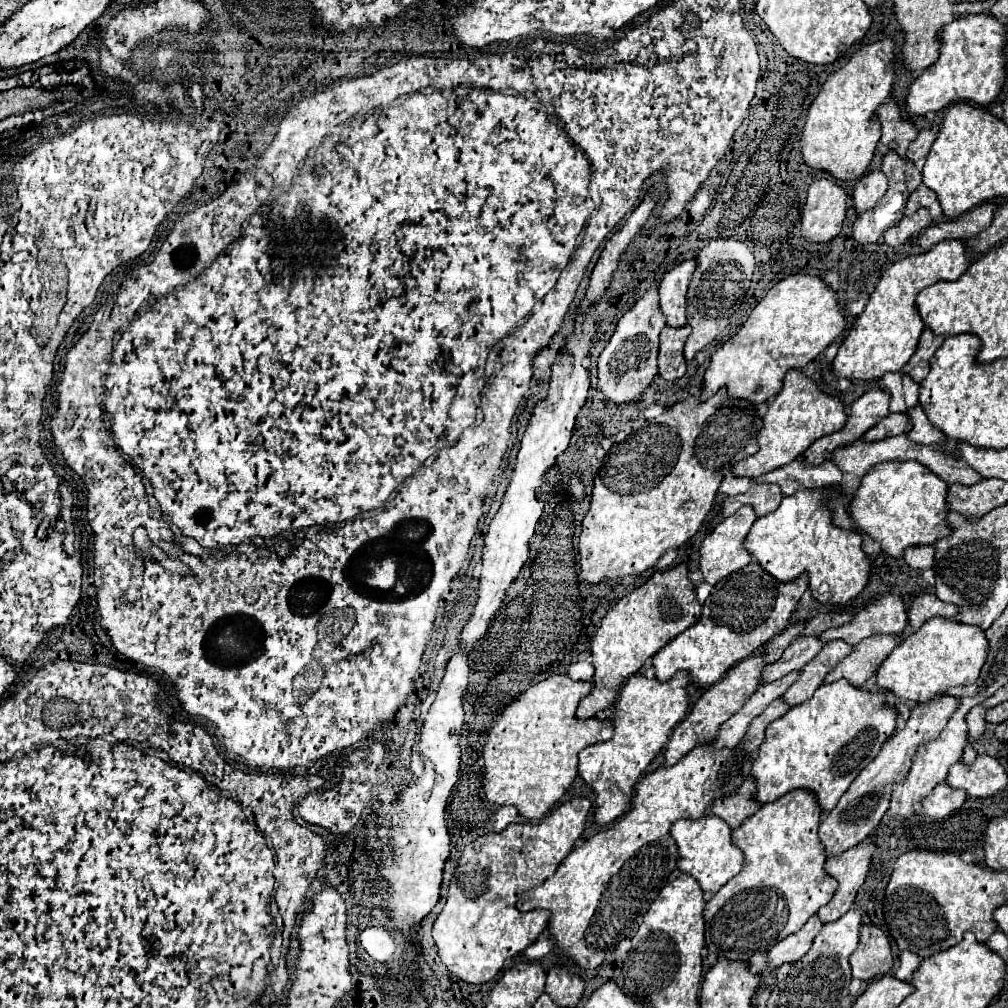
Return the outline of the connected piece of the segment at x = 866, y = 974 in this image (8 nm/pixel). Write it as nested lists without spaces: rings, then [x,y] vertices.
[[[864,926],[860,930],[860,944],[850,956],[852,976],[864,982],[882,978],[892,968],[892,950],[886,934],[878,926]]]

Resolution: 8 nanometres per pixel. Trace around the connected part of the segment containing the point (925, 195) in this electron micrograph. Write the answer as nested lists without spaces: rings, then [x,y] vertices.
[[[920,184],[910,196],[908,196],[908,202],[906,202],[906,208],[904,208],[904,214],[910,216],[914,214],[918,208],[928,208],[932,202],[936,202],[936,196],[930,188],[926,188],[924,184]]]

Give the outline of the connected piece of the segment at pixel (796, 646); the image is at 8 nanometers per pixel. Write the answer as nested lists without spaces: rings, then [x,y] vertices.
[[[808,636],[808,638],[798,638],[794,640],[786,650],[784,654],[780,656],[780,660],[776,660],[774,664],[768,664],[764,670],[762,670],[762,684],[766,682],[774,682],[798,668],[802,668],[802,664],[808,664],[822,648],[824,644],[816,638],[816,636]]]

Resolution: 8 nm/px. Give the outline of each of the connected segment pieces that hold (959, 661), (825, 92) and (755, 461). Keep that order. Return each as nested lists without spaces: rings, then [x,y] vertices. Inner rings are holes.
[[[930,618],[918,632],[904,638],[876,672],[876,686],[892,692],[902,700],[928,702],[942,690],[952,686],[966,686],[978,680],[978,672],[986,660],[988,640],[978,626],[958,624],[956,620]]]
[[[884,38],[880,42],[874,44],[866,44],[862,46],[846,66],[842,66],[840,70],[832,72],[826,80],[826,84],[822,86],[822,90],[818,92],[818,96],[814,98],[814,102],[808,108],[806,114],[806,124],[802,130],[802,138],[800,138],[800,154],[804,158],[804,164],[810,166],[812,170],[822,170],[832,174],[838,180],[856,180],[860,178],[872,156],[876,150],[876,144],[880,140],[880,128],[878,128],[878,120],[874,118],[876,108],[890,96],[892,92],[892,84],[894,84],[894,40]]]
[[[790,370],[784,376],[782,390],[772,398],[772,402],[768,402],[768,412],[762,420],[764,420],[762,428],[758,430],[758,436],[756,436],[758,452],[754,456],[744,458],[732,468],[734,476],[738,478],[742,476],[758,478],[766,472],[772,472],[780,466],[790,464],[792,460],[802,456],[802,452],[812,442],[816,442],[822,436],[838,432],[846,424],[846,412],[838,398],[820,394],[818,386],[810,378],[806,378],[800,370]]]

